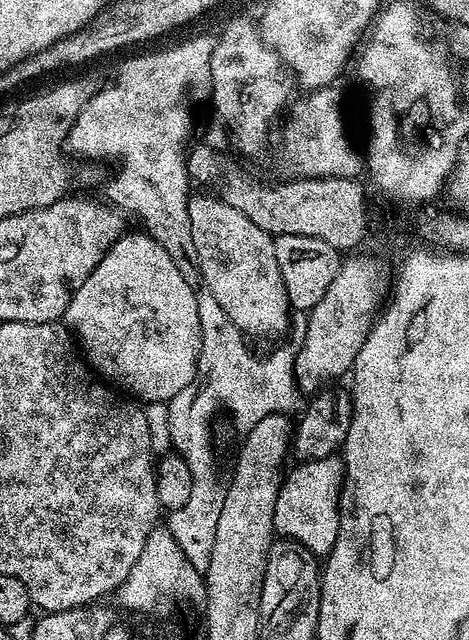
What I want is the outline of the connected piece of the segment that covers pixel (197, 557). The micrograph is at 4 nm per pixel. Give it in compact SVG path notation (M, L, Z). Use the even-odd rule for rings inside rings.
M185 407L182 415L172 421L171 447L180 453L190 466L192 489L186 506L178 506L178 510L167 513L166 527L173 534L178 546L185 552L185 558L203 574L208 570L208 558L214 550L214 534L218 530L218 514L222 514L225 489L222 487L222 480L220 484L219 478L216 477L217 453L214 450L206 450L204 434L198 434L194 430L194 426L198 424L188 424L194 418L200 416L192 416L192 411ZM194 436L202 436L202 438L194 438Z

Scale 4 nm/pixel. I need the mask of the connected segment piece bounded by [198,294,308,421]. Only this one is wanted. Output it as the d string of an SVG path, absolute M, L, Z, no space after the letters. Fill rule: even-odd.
M211 294L200 296L198 316L200 324L204 327L204 337L200 347L202 357L202 376L205 381L214 378L218 370L234 370L236 374L244 376L250 386L258 392L256 402L250 406L250 416L256 421L275 416L277 414L291 413L291 408L296 404L298 397L298 385L296 383L296 356L300 352L302 342L306 338L308 329L308 313L293 311L290 316L290 337L292 340L285 339L281 348L276 348L268 357L263 360L260 356L252 353L249 337L245 336L242 329L229 318L226 310L218 304L218 298Z

